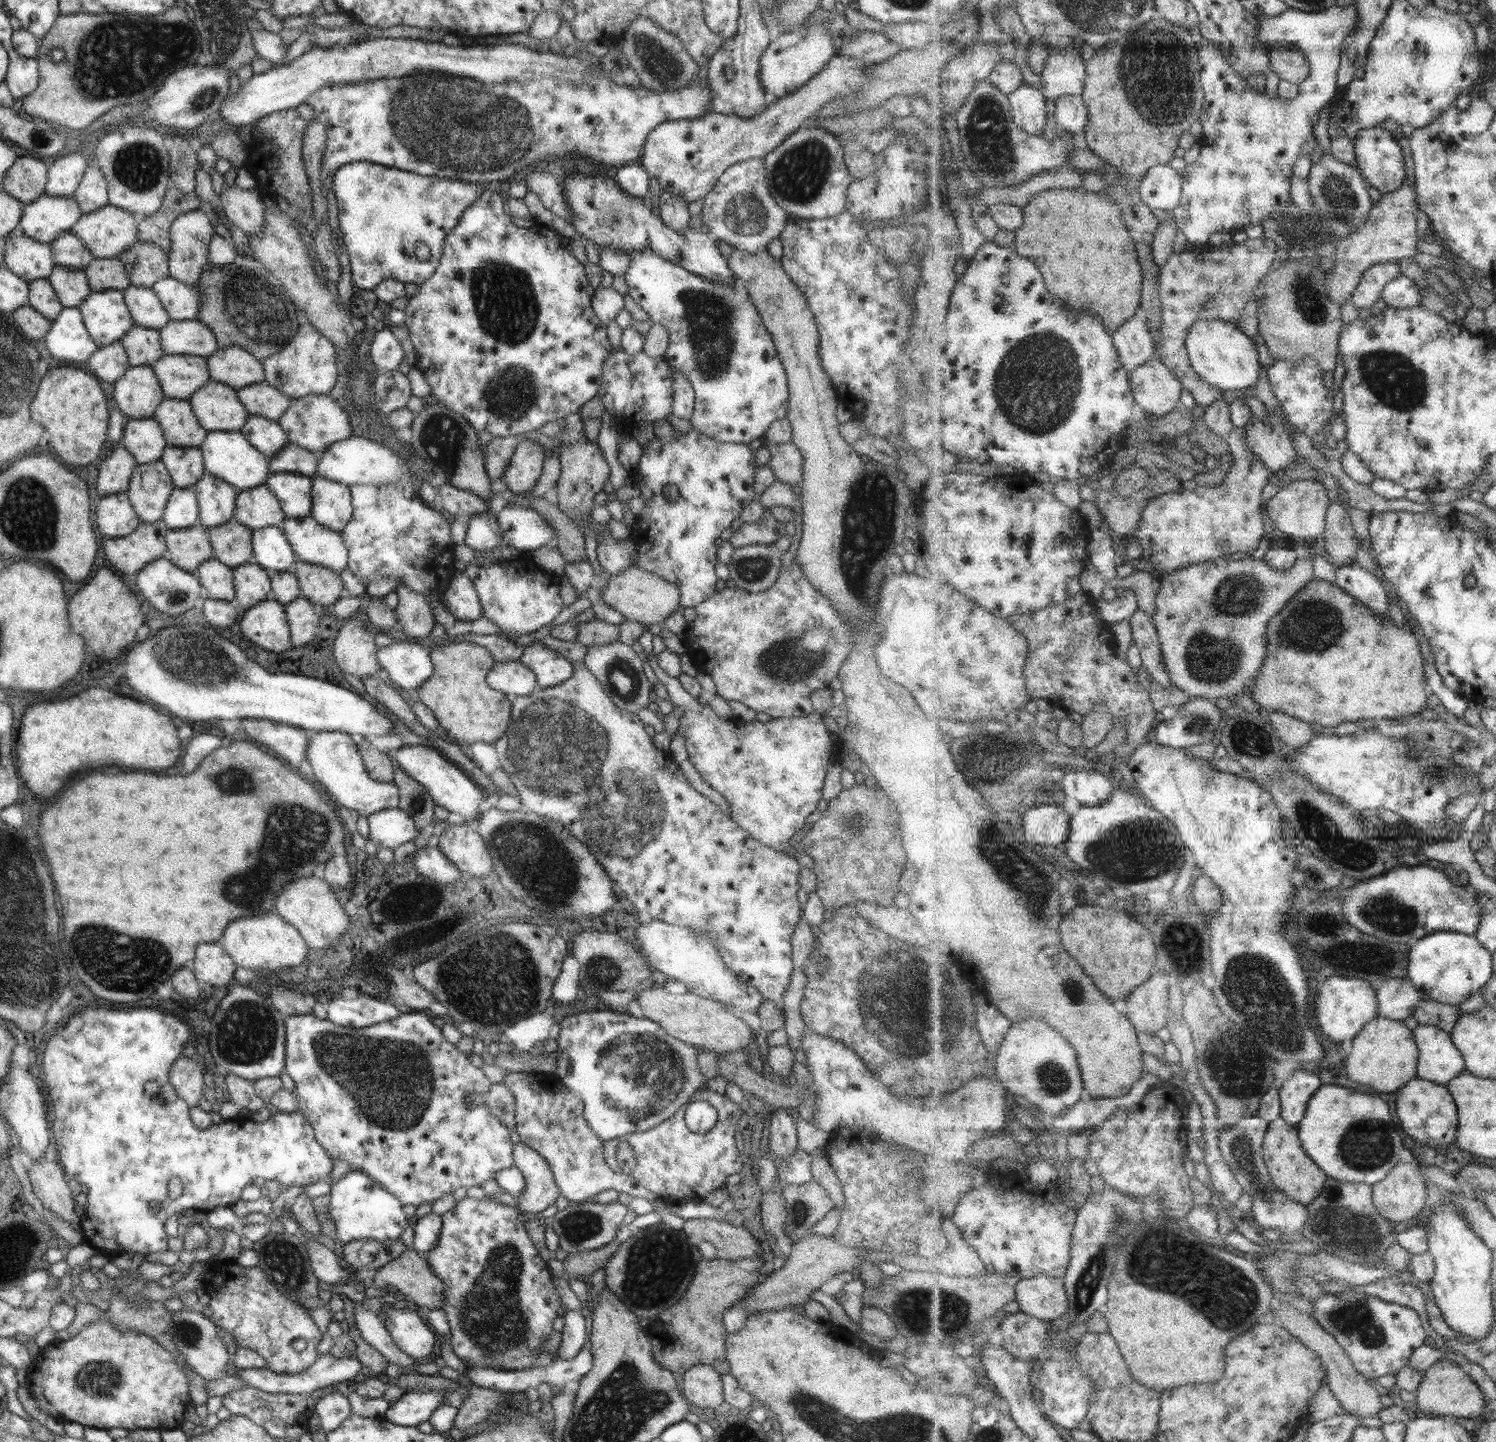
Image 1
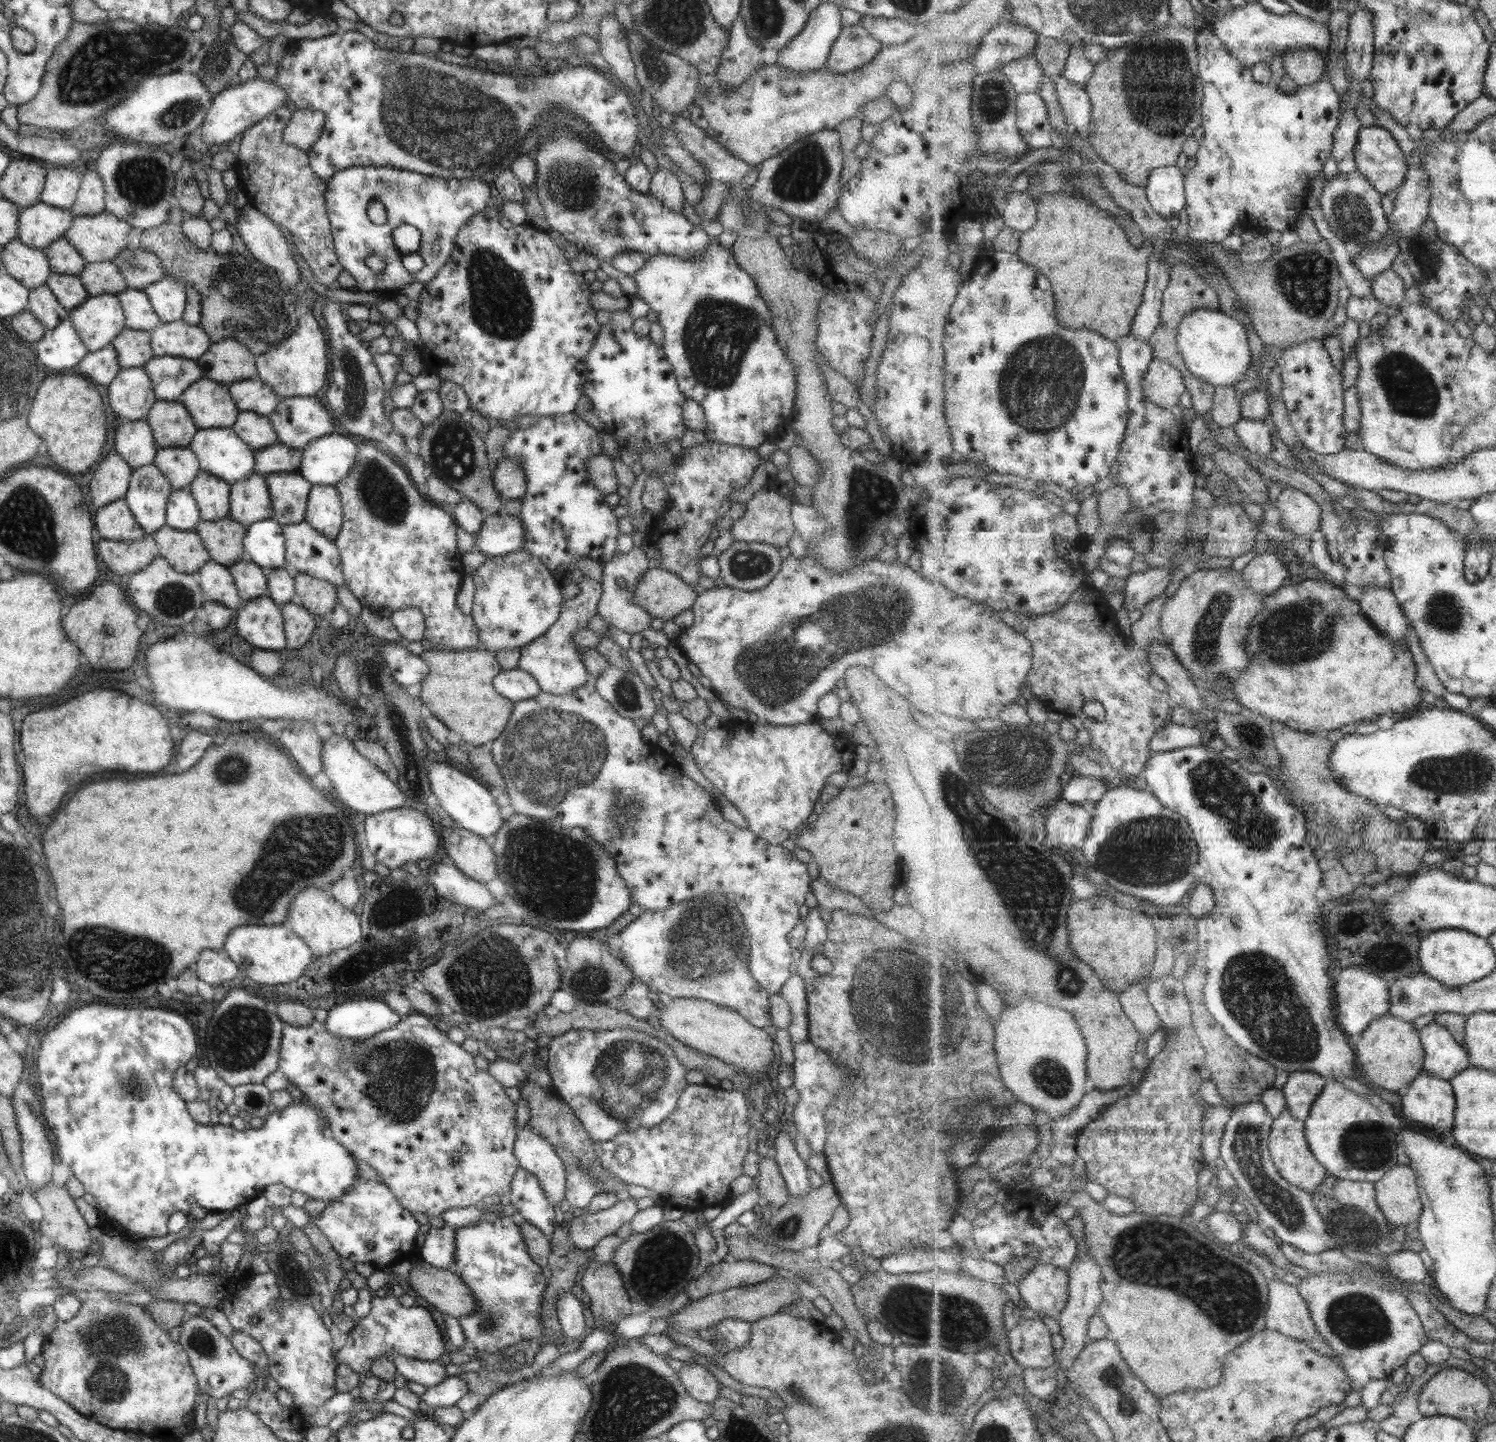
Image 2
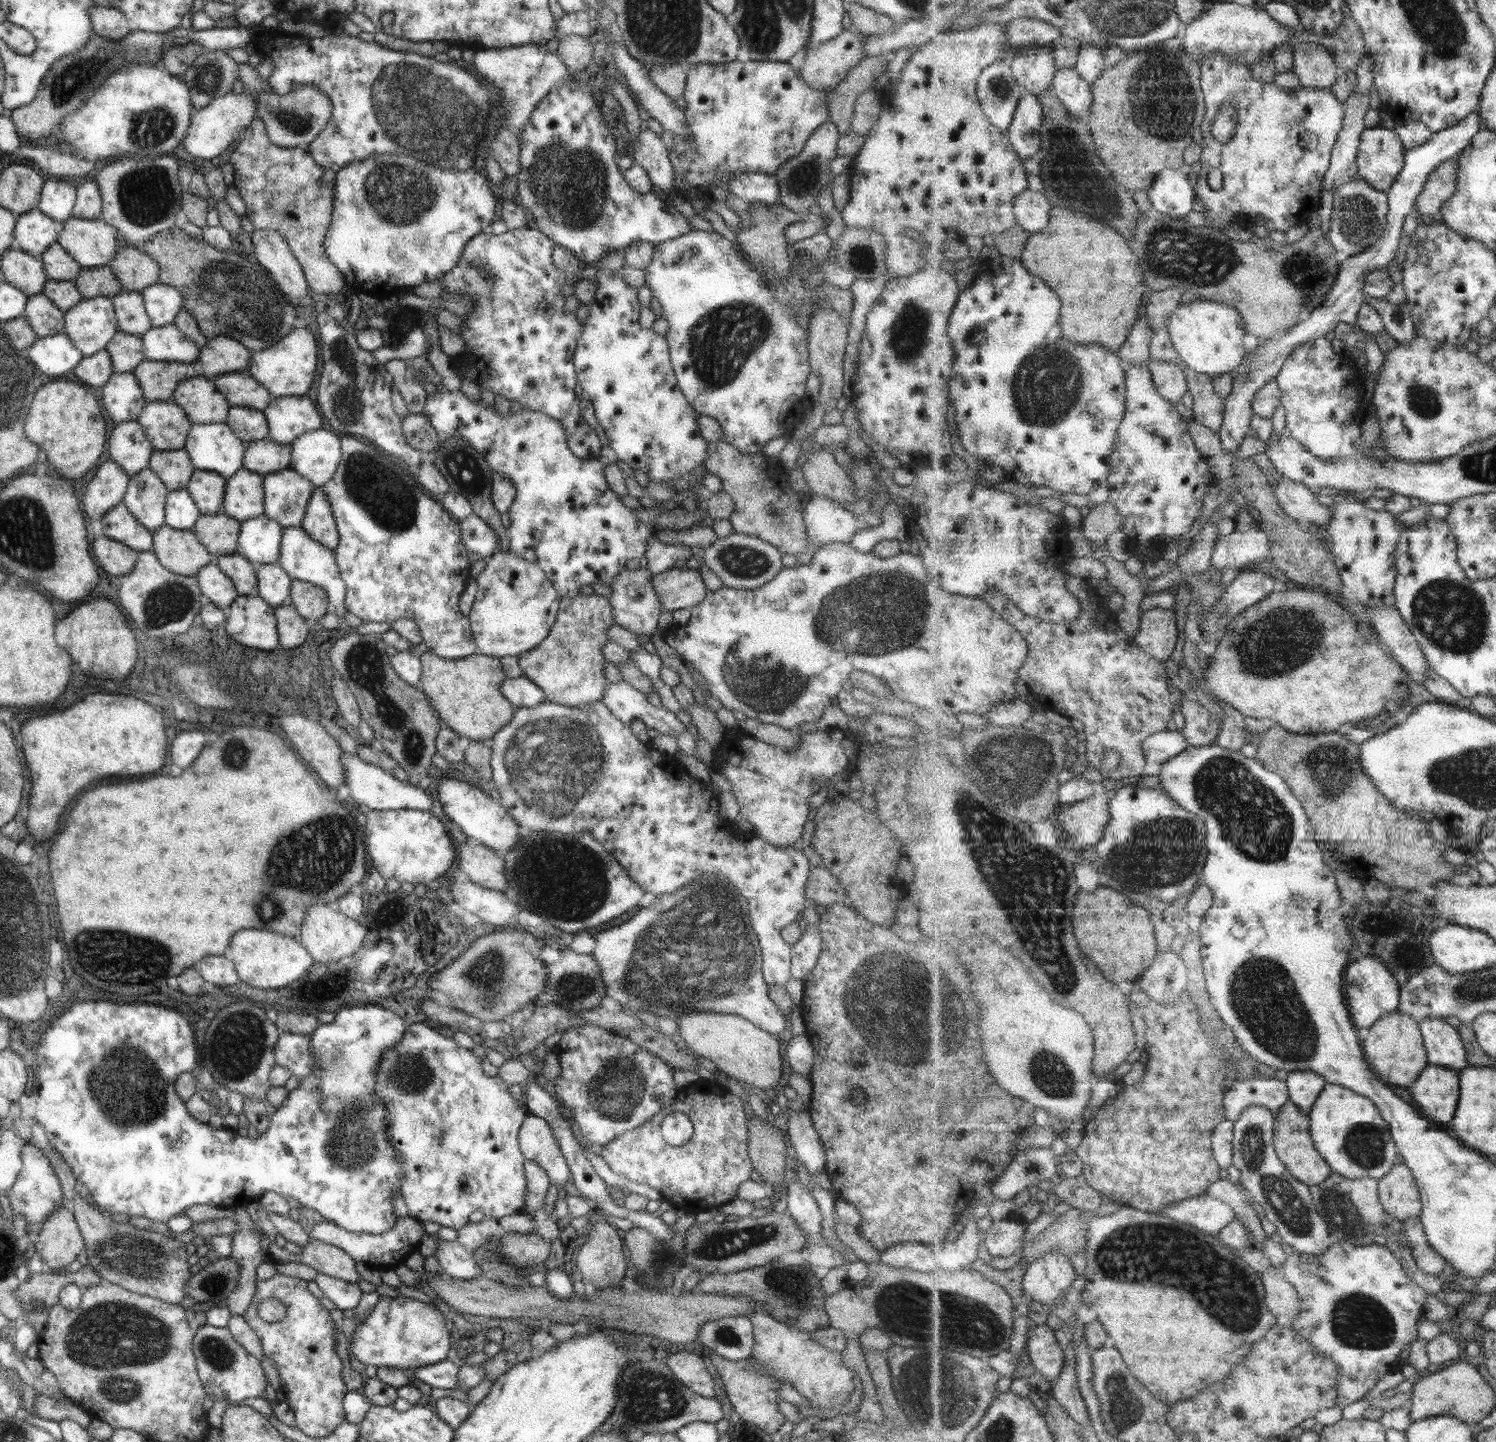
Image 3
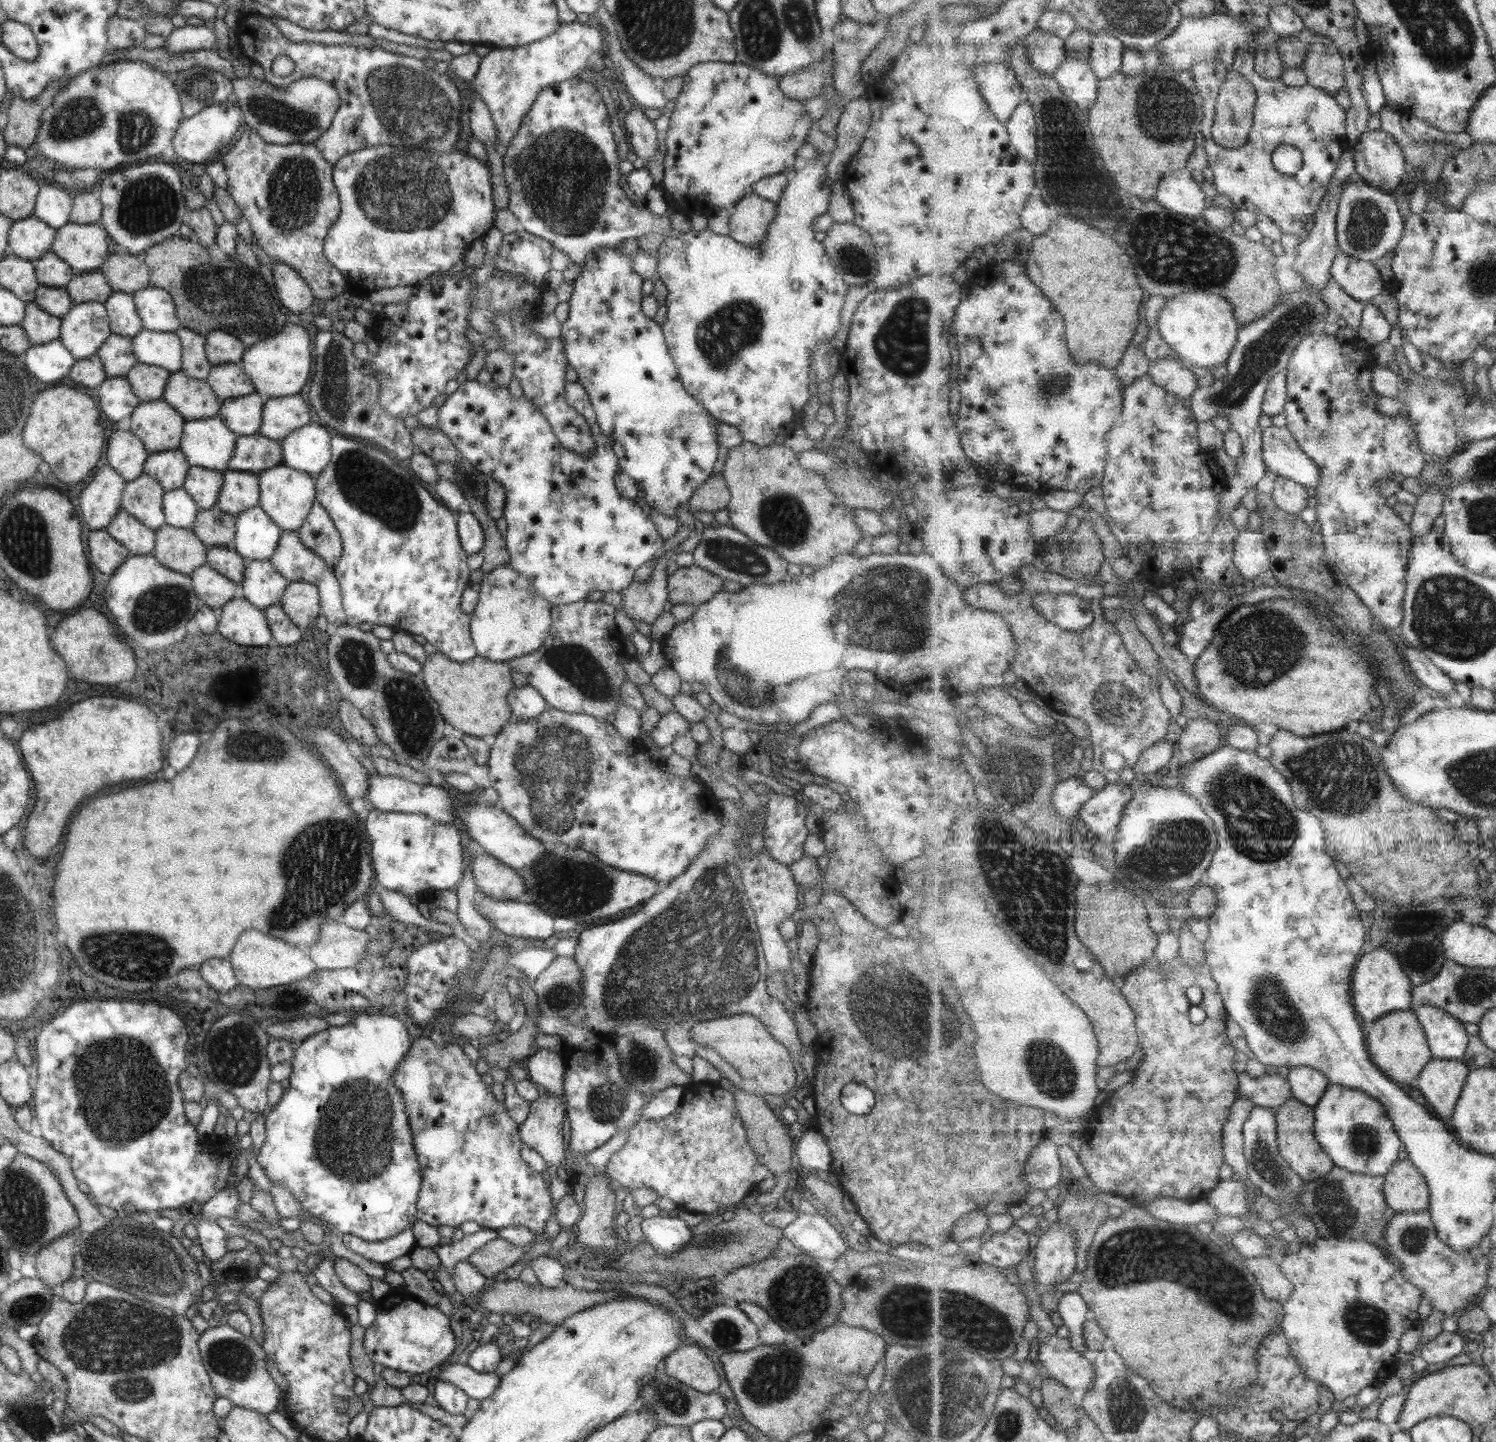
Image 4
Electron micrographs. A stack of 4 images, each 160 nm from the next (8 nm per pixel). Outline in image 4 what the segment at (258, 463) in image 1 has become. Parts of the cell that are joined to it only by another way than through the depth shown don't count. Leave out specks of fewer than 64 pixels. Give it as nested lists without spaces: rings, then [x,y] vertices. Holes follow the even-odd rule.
[[[217,416],[184,421],[179,450],[186,456],[189,466],[224,472],[235,450],[236,434],[233,434]]]

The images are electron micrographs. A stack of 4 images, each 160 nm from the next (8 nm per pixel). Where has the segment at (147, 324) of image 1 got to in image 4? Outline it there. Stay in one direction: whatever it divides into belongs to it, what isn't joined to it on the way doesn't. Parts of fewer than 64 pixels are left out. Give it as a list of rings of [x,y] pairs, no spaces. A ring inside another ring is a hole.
[[[112,291],[102,305],[105,307],[113,334],[132,339],[142,329],[132,293]]]

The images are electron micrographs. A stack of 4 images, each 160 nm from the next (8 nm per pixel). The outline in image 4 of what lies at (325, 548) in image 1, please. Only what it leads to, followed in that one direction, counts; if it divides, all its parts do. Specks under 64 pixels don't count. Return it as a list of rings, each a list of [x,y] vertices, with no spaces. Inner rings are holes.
[[[297,531],[282,532],[274,554],[268,562],[289,582],[305,582],[315,585],[318,588],[319,615],[337,626],[346,624],[343,606],[341,606],[341,591],[339,583],[333,576],[332,568],[325,566],[325,562],[321,562],[319,556],[301,544]]]

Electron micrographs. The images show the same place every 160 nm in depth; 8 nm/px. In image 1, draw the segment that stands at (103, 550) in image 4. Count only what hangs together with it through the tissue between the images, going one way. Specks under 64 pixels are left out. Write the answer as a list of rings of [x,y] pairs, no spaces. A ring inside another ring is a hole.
[[[161,520],[139,523],[131,534],[105,538],[103,550],[109,567],[125,574],[135,574],[146,564],[165,556],[165,534],[168,526]]]

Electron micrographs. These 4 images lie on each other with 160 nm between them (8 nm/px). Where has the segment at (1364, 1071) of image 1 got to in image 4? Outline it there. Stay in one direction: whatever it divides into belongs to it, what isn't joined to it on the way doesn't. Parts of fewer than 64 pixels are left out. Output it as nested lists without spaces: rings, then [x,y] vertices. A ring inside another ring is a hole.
[[[1411,1010],[1393,1011],[1375,1021],[1368,1032],[1367,1044],[1374,1063],[1389,1079],[1397,1082],[1418,1079],[1421,1071],[1434,1060],[1425,1028],[1419,1022],[1416,1012]]]

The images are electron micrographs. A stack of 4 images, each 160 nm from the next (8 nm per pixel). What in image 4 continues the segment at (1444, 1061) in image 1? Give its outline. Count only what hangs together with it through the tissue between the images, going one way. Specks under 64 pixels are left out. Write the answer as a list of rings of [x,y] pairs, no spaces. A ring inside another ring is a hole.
[[[1426,1004],[1415,1012],[1425,1028],[1434,1059],[1462,1061],[1471,1040],[1465,1024],[1438,1006]]]

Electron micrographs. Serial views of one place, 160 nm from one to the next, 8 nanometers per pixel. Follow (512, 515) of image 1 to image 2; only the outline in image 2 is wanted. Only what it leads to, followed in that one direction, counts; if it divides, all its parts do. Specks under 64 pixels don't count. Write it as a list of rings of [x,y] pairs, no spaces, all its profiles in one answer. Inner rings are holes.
[[[485,515],[479,533],[474,536],[475,550],[486,556],[504,556],[523,550],[525,530],[512,515]]]

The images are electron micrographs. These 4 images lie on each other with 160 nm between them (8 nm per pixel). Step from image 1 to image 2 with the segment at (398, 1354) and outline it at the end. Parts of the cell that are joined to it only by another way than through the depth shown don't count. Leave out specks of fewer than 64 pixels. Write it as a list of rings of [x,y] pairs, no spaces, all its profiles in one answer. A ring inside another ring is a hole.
[[[393,1355],[389,1359],[394,1363],[397,1374],[426,1388],[439,1384],[446,1377],[444,1366],[435,1361],[408,1359],[403,1355]]]

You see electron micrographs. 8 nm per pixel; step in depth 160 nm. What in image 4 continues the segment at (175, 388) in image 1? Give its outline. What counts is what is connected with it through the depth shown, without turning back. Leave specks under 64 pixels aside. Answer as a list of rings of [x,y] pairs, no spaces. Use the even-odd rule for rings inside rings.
[[[137,362],[125,378],[140,402],[151,402],[162,398],[169,375],[168,370]]]

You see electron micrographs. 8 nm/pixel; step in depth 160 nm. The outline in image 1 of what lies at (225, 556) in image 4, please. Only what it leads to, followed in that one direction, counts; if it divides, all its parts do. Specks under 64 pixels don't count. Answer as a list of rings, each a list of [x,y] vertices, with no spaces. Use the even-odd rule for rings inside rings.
[[[250,562],[232,570],[234,605],[245,612],[251,606],[266,600],[271,595],[268,572],[256,563]]]

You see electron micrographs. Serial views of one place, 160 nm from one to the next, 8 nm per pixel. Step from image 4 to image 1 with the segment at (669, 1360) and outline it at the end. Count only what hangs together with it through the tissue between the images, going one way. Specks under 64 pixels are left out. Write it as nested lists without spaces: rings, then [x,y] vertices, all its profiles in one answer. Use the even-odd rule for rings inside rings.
[[[695,1365],[682,1374],[681,1396],[697,1408],[717,1408],[723,1404],[721,1376],[710,1366]]]

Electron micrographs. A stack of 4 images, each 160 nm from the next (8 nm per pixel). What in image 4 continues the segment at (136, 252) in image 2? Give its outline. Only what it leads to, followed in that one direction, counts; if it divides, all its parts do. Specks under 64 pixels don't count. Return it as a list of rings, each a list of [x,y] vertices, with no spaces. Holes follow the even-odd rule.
[[[110,253],[97,268],[113,291],[134,293],[150,284],[150,268],[138,255]]]

